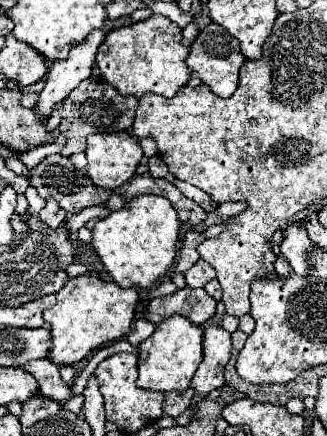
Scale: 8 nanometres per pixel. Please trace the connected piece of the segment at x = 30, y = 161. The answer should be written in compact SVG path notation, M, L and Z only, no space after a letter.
M59 134L57 139L52 141L52 143L44 143L44 145L32 149L32 151L20 153L18 159L26 165L26 169L28 169L28 177L30 177L30 171L32 171L44 157L48 157L48 155L52 155L52 153L58 153L64 146L64 143L66 143L65 137L62 134Z

